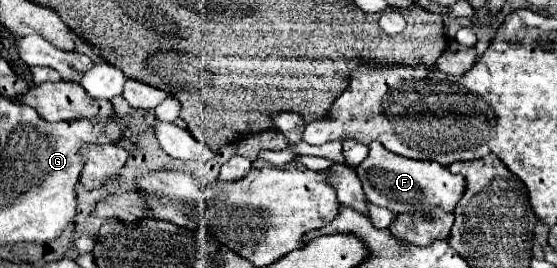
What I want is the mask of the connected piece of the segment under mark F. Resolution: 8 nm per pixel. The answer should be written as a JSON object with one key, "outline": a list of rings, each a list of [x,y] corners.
{"outline":[[[379,142],[369,144],[369,156],[357,166],[357,176],[363,182],[363,190],[369,202],[387,208],[393,214],[413,212],[413,214],[423,214],[425,218],[433,216],[433,208],[443,208],[445,212],[451,214],[467,188],[463,176],[451,174],[435,160],[405,158],[389,152]]]}

